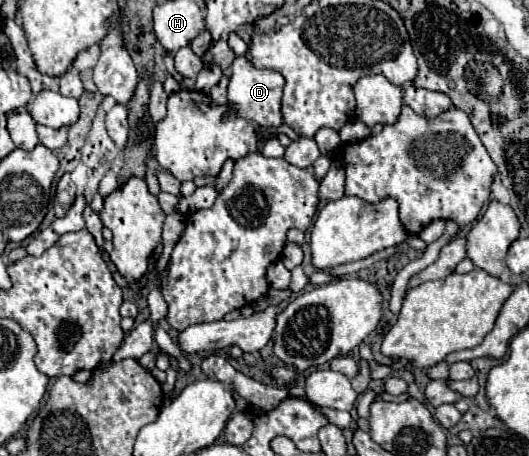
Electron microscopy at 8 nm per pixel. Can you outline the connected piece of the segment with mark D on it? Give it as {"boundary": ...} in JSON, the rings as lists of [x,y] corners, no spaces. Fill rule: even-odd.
{"boundary":[[[236,57],[230,65],[230,83],[228,83],[228,103],[236,115],[258,123],[260,127],[278,127],[282,125],[280,99],[282,99],[284,79],[278,71],[258,71],[246,57]]]}

